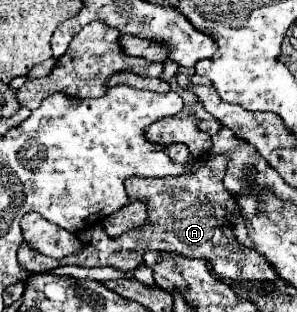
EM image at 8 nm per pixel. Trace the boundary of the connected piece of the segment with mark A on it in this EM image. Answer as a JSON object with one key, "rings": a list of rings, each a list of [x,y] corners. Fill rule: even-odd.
{"rings":[[[200,155],[200,163],[196,171],[182,173],[178,177],[164,179],[128,179],[126,191],[130,199],[142,199],[148,205],[148,225],[130,229],[120,237],[108,237],[102,227],[94,227],[92,239],[84,243],[82,251],[76,255],[68,255],[64,259],[52,259],[48,255],[40,255],[30,243],[22,243],[18,249],[20,265],[30,273],[46,273],[60,265],[78,265],[78,267],[118,267],[122,271],[130,271],[142,265],[142,255],[150,249],[160,249],[184,257],[206,259],[212,263],[212,269],[218,277],[248,283],[248,281],[274,281],[276,269],[268,263],[268,259],[248,247],[238,243],[234,231],[236,221],[240,221],[240,207],[232,193],[228,193],[222,185],[226,173],[224,157]]]}

